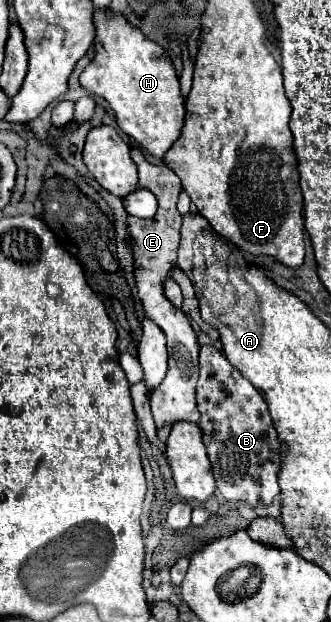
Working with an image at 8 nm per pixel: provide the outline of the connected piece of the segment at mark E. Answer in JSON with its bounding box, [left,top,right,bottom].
[126,149,200,429]

